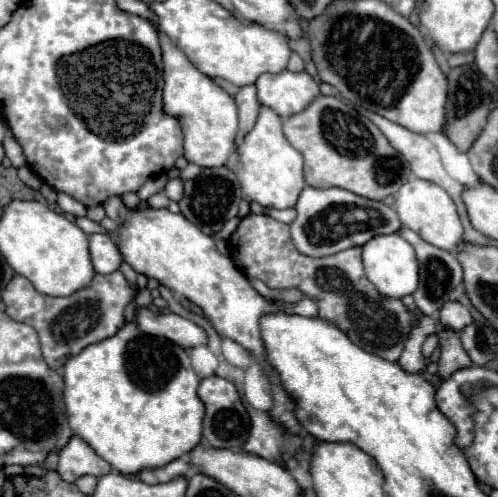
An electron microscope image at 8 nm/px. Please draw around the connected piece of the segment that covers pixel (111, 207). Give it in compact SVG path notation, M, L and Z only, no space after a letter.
M108 199L106 203L102 203L104 205L104 209L106 209L106 215L110 217L110 219L120 219L120 213L124 211L124 203L122 203L122 199Z

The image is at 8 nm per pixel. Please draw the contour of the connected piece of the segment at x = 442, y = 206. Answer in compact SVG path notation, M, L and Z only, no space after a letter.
M410 169L408 183L400 187L400 193L396 193L394 209L398 211L402 225L420 233L420 237L424 237L424 241L428 241L430 245L436 245L436 247L450 251L450 253L458 253L460 245L464 243L464 227L460 223L458 209L456 209L454 201L450 199L450 195L442 187L438 187L436 183L416 177L412 169Z

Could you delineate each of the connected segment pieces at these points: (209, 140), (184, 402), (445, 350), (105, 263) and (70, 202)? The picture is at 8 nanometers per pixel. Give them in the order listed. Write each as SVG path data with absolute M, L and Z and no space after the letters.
M158 31L162 47L162 75L164 75L164 111L178 119L184 131L184 157L202 167L222 167L234 151L234 137L238 131L238 109L232 95L228 95L208 75L198 71L190 59Z
M126 323L114 337L108 337L96 345L88 345L88 349L82 349L76 357L70 357L64 365L64 401L66 401L66 413L68 413L68 423L74 435L82 437L84 441L88 441L88 445L92 445L92 449L96 449L96 453L100 453L100 457L104 457L113 469L124 473L124 475L136 475L144 469L160 469L168 463L172 463L174 459L190 453L202 439L202 419L204 419L204 403L200 401L196 389L200 383L200 377L192 371L190 363L186 357L180 357L182 351L170 343L168 339L160 339L160 337L152 337L152 335L144 335L136 329L134 323Z
M446 329L438 337L440 337L440 347L442 347L442 355L440 355L440 361L438 361L438 375L440 377L446 379L454 371L472 365L468 353L464 353L464 349L460 345L458 333L452 333L452 331Z
M90 235L90 255L96 273L114 273L124 261L110 235Z
M58 193L58 205L64 213L68 213L72 217L84 217L86 215L86 207L66 193Z

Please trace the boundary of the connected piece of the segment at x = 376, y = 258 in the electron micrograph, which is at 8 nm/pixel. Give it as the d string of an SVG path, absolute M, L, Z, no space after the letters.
M384 235L368 241L368 245L362 247L362 261L364 261L364 271L368 279L376 285L376 289L384 297L402 299L416 291L418 287L416 253L412 253L412 245L408 245L408 241L404 241L400 235Z

